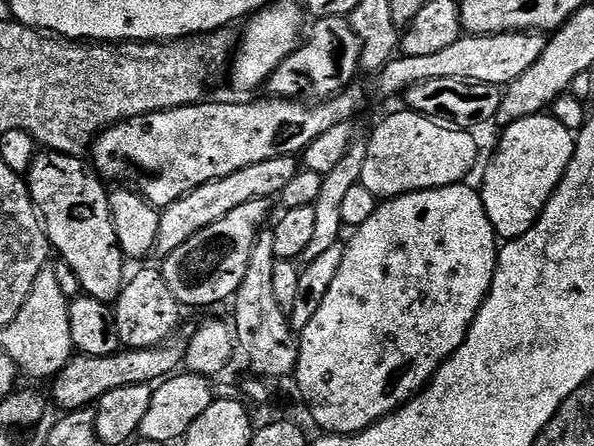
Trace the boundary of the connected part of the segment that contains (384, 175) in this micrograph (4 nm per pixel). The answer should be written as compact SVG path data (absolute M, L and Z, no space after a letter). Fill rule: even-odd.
M400 109L400 114L391 114L375 131L371 138L366 139L367 155L363 169L362 185L369 188L376 198L386 200L400 198L402 194L412 194L418 190L436 190L442 186L454 186L462 183L463 178L475 166L479 158L479 146L470 129L456 128L451 124L444 124L434 118L426 118L423 114L416 114L414 110Z

